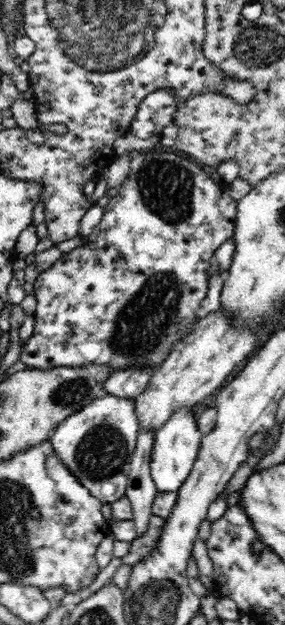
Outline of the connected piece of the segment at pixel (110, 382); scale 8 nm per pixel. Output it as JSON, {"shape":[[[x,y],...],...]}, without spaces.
{"shape":[[[137,367],[117,369],[111,372],[109,379],[105,380],[104,390],[113,397],[134,399],[145,391],[154,371],[155,369],[138,369]]]}

